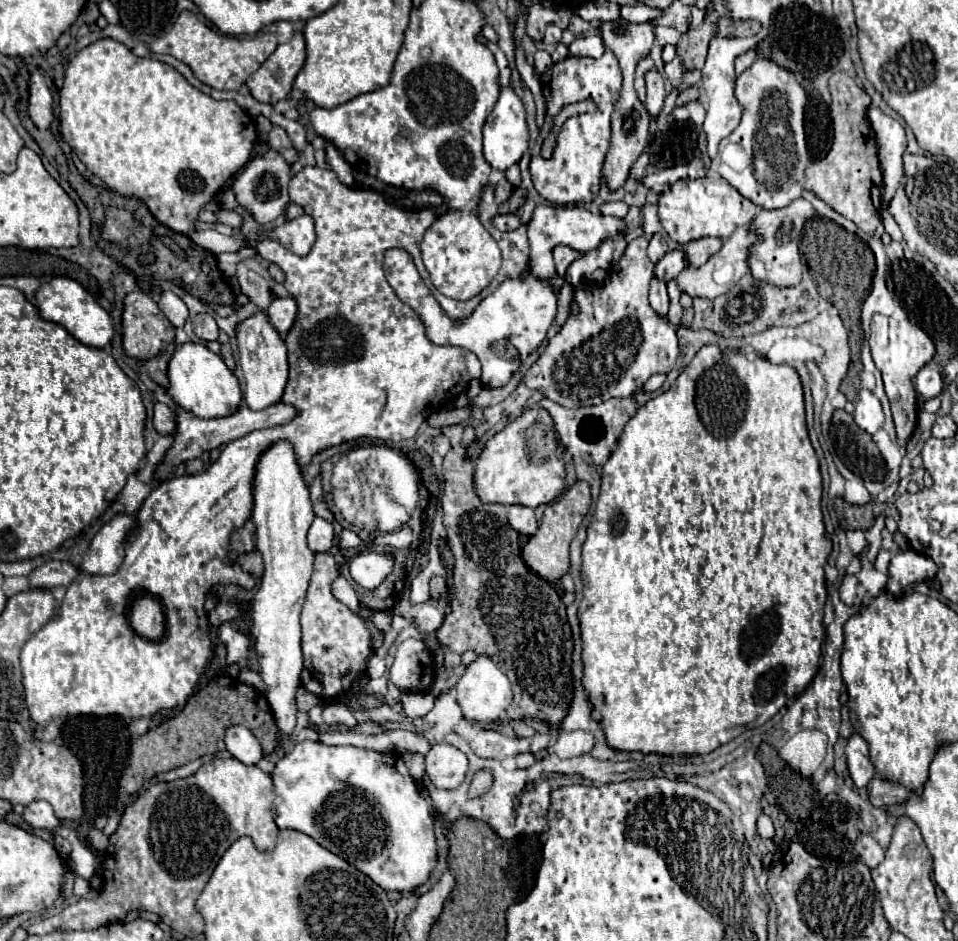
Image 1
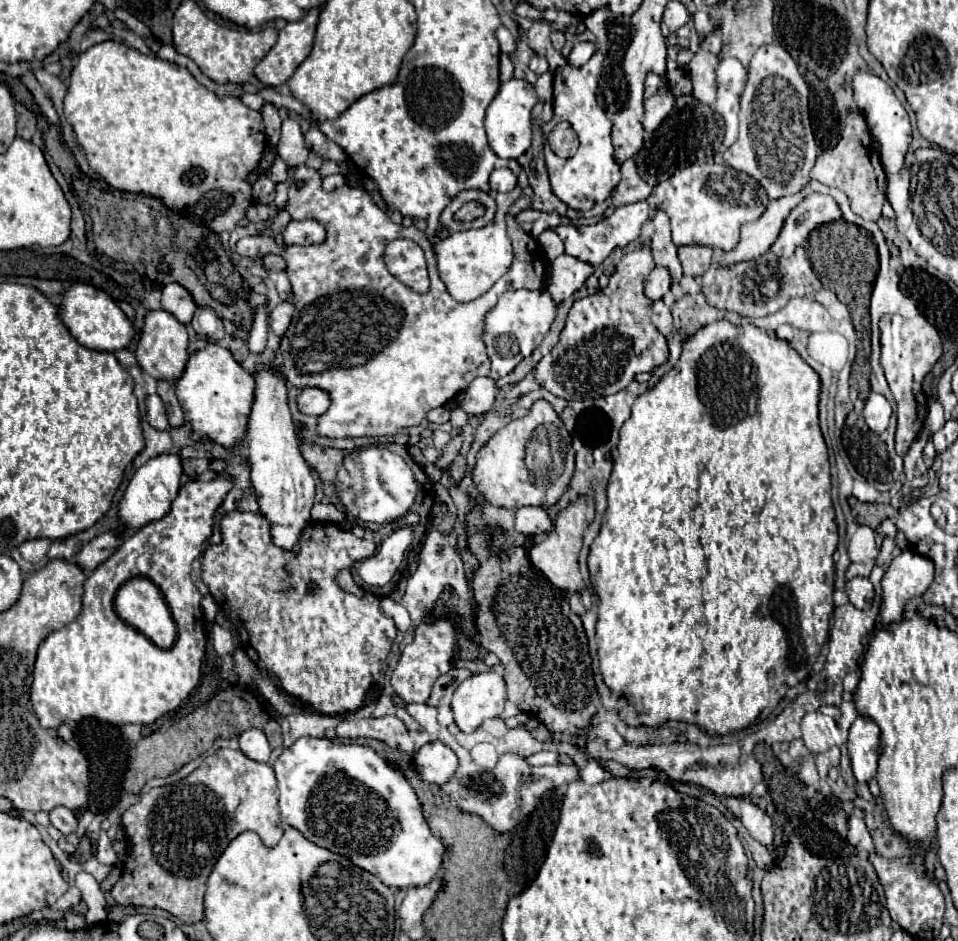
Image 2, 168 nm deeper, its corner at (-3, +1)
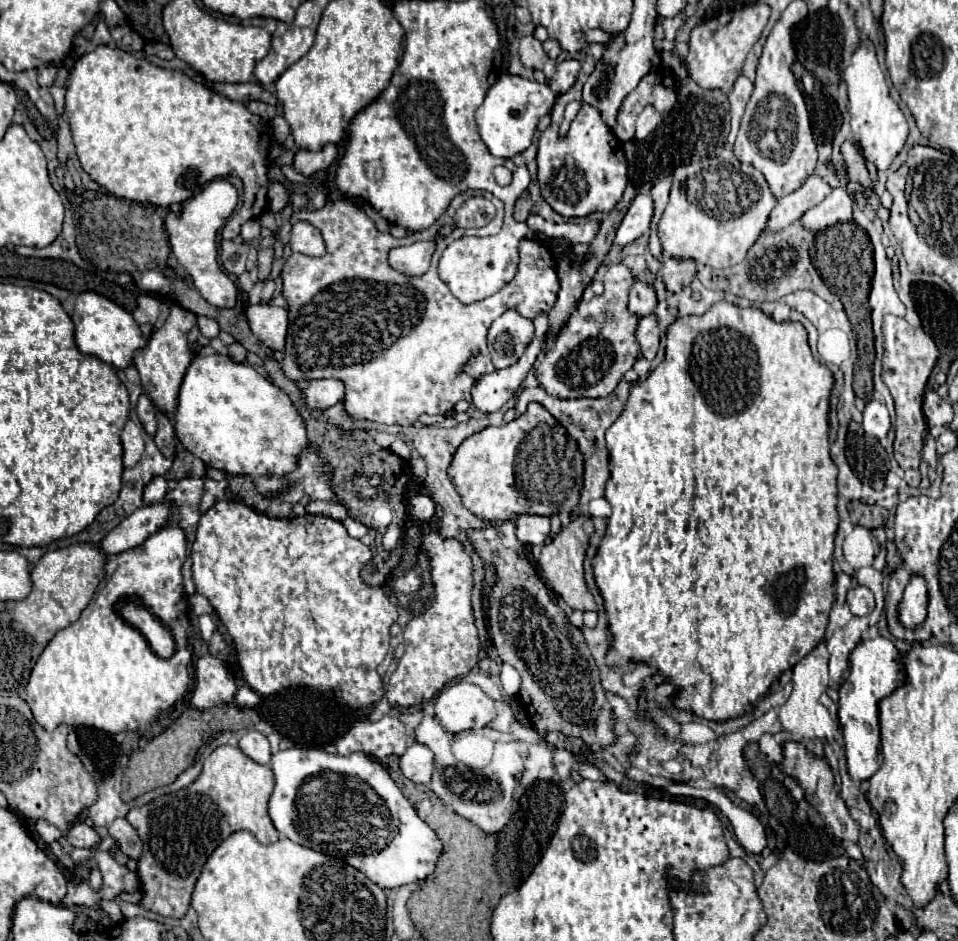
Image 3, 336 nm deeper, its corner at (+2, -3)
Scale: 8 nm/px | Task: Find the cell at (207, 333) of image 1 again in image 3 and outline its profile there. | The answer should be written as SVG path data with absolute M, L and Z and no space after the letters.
M206 316L198 318L198 328L200 328L200 334L206 336L206 338L216 338L218 332L220 332L218 322L212 320L212 318L206 318Z

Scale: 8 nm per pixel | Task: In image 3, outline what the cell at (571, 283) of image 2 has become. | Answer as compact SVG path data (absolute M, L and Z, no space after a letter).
M540 312L534 318L534 326L536 326L536 336L534 336L532 344L526 348L524 356L514 366L504 368L504 370L494 370L492 374L486 374L474 382L472 404L482 414L490 414L490 412L500 410L514 396L514 392L522 384L526 372L532 368L532 364L534 364L534 360L546 340L548 314Z

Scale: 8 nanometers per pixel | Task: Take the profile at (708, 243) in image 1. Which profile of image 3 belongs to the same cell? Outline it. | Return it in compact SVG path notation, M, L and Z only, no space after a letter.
M670 256L662 258L660 278L666 282L670 292L680 292L686 288L696 276L696 262L694 260L674 260Z

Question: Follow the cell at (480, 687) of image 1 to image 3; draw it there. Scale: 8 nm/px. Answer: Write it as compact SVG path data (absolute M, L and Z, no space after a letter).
M450 684L434 704L440 724L452 732L480 730L496 718L496 702L476 684Z

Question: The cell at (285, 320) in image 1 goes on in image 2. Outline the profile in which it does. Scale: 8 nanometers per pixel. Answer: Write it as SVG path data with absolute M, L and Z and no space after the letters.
M281 302L279 306L275 306L269 314L269 326L271 330L281 338L289 324L291 324L291 316L293 316L293 304L291 302Z

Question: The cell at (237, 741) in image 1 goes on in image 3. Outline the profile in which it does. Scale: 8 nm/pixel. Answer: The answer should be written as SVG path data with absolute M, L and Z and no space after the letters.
M248 730L240 738L238 746L254 762L258 762L258 764L268 764L270 762L270 744L268 744L268 738L264 734L260 734L258 730Z

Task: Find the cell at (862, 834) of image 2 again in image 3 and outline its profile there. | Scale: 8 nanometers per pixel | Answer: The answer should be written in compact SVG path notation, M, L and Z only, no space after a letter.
M788 742L788 744L784 744L784 760L782 760L780 770L798 780L798 784L806 790L806 800L822 814L826 826L832 830L832 834L836 838L840 838L844 842L852 842L852 844L858 842L858 824L852 820L844 800L834 792L834 788L832 788L832 782L834 782L832 772L820 758L808 754L800 742Z

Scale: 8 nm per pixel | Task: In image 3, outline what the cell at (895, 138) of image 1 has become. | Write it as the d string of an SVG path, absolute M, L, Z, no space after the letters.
M870 40L860 42L842 78L848 88L848 110L852 116L850 124L852 124L854 142L860 146L866 160L874 162L874 166L880 172L884 172L890 168L890 164L896 160L898 152L902 150L908 138L908 124L900 106L888 94L888 84L884 80L884 72L878 66L874 46Z

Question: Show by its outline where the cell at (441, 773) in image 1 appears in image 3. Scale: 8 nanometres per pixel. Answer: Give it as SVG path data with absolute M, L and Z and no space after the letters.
M412 744L400 756L400 770L416 784L430 784L434 772L434 754L424 744Z

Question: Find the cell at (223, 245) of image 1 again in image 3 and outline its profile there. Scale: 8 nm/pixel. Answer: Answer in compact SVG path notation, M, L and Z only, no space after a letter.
M298 222L292 226L290 248L292 248L292 252L300 252L306 256L324 256L324 252L326 252L320 230L308 222Z

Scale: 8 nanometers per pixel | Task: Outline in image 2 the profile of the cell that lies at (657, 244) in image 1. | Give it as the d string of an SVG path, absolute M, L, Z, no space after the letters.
M657 208L651 222L653 222L653 226L655 226L655 232L653 232L653 244L651 244L655 264L657 264L657 266L665 266L665 268L671 272L673 280L677 282L677 280L681 280L683 272L681 272L679 258L677 258L677 246L675 246L673 240L671 240L669 216L665 214L663 208Z

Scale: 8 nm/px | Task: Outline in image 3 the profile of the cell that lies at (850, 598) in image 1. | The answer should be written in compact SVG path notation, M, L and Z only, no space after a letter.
M854 586L846 594L846 604L854 616L866 616L874 610L874 594L866 586Z

